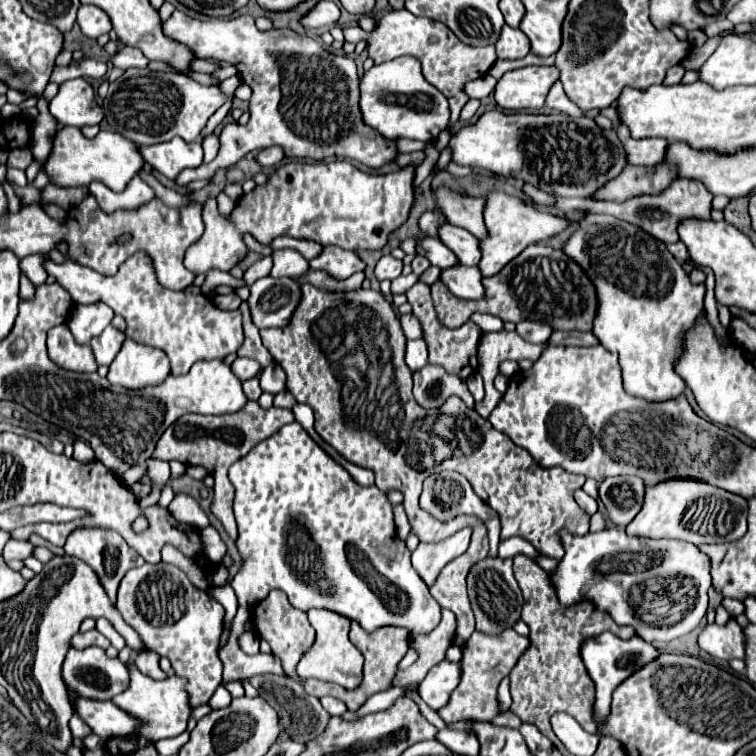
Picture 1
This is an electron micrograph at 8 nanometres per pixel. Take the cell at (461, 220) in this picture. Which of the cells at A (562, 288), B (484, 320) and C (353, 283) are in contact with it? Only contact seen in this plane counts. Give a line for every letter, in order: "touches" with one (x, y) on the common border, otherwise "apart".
A: apart
B: apart
C: apart

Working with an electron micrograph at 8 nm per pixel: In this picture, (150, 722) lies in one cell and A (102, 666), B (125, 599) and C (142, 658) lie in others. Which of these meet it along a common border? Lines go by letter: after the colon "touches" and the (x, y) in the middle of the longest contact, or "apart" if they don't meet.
A: touches (128, 683)
B: touches (187, 687)
C: touches (145, 673)

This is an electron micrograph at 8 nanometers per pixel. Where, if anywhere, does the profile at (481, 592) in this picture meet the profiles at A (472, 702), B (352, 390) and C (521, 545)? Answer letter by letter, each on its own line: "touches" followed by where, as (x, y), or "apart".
A: touches (492, 634)
B: touches (467, 589)
C: touches (503, 558)

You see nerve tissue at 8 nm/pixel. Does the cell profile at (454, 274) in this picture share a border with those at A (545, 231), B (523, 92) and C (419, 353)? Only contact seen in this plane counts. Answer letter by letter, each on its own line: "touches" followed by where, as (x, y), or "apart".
A: touches (480, 271)
B: apart
C: apart

